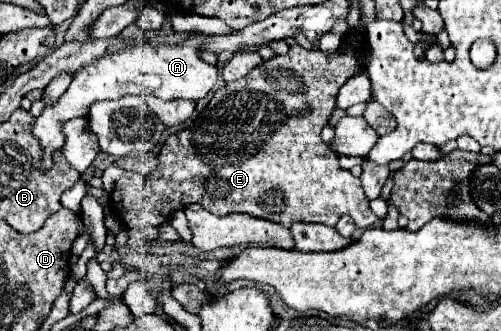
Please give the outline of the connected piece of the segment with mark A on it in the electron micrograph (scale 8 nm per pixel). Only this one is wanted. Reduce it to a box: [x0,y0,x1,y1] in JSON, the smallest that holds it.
[33,23,217,171]

